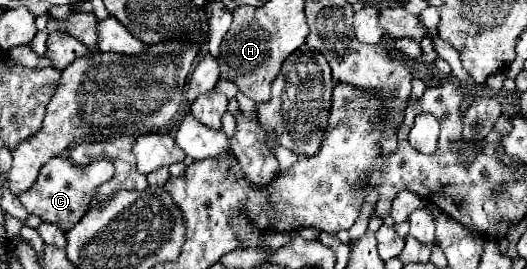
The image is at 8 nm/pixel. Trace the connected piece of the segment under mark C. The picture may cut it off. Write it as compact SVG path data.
M51 158L41 168L41 174L35 186L17 198L29 214L35 214L43 222L57 224L59 228L63 228L63 232L69 232L87 212L87 204L93 198L97 186L107 182L111 176L113 176L113 164L107 158L95 160L89 168L77 168L67 158Z

